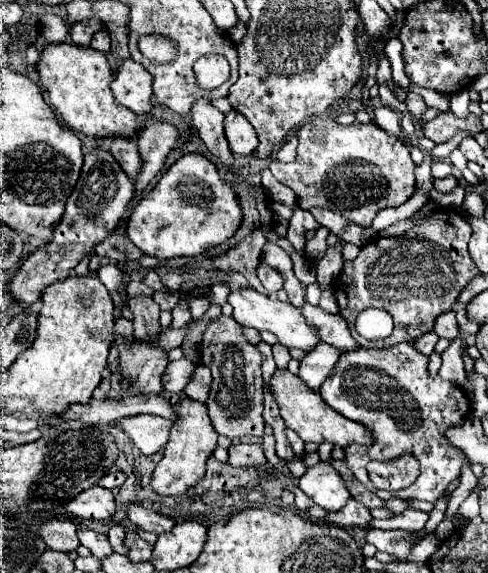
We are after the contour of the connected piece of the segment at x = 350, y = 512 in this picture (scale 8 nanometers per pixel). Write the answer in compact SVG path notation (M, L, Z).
M351 498L351 500L347 502L347 506L341 508L339 512L327 514L327 516L323 518L325 524L335 524L335 526L345 528L345 530L349 530L349 528L369 530L369 528L371 528L371 520L373 520L371 512L369 512L361 502L357 502L357 500L353 500L353 498Z

